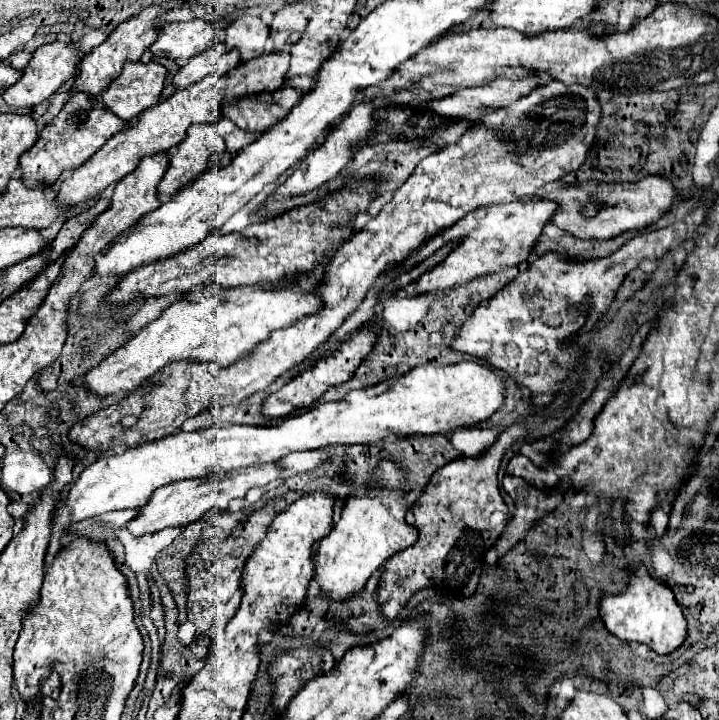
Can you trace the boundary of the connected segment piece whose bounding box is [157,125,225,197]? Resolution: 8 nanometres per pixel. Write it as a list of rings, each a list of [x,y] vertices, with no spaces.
[[[191,125],[185,141],[177,145],[165,177],[157,185],[157,195],[177,193],[215,165],[223,153],[225,141],[215,125]]]

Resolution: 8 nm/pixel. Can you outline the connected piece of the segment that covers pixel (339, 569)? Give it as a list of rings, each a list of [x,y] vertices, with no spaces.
[[[381,461],[377,473],[379,481],[389,485],[389,489],[383,489],[381,495],[375,497],[365,495],[361,499],[359,497],[349,499],[341,511],[337,527],[333,527],[327,537],[317,541],[315,579],[319,583],[321,597],[329,601],[341,603],[355,597],[365,587],[373,571],[377,571],[389,557],[411,547],[417,541],[417,529],[407,525],[405,521],[405,515],[409,511],[407,493],[399,489],[405,471],[391,461]]]

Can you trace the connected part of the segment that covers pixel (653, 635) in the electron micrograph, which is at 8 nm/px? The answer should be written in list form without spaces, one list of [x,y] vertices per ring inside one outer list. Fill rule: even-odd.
[[[645,567],[631,573],[627,589],[617,597],[601,599],[601,619],[609,633],[625,643],[643,643],[659,655],[673,653],[687,639],[687,621],[671,587],[651,579]]]

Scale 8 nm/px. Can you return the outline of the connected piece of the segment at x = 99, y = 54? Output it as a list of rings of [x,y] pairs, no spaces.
[[[169,3],[169,7],[163,5],[153,5],[151,9],[143,9],[137,17],[121,23],[105,43],[101,43],[99,47],[95,47],[89,55],[83,57],[83,61],[79,63],[79,75],[75,75],[75,83],[73,83],[73,91],[75,93],[87,93],[89,97],[97,97],[99,93],[103,93],[113,79],[117,79],[121,75],[121,67],[129,61],[139,61],[139,57],[143,55],[143,51],[155,43],[157,39],[157,17],[167,11],[167,9],[175,9],[175,5]]]

